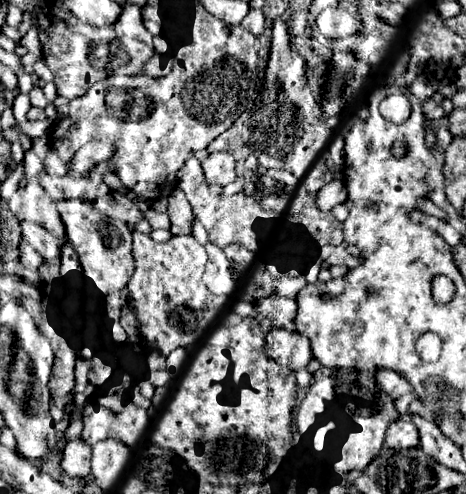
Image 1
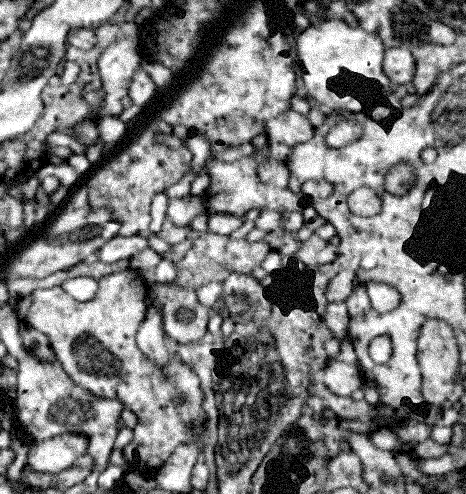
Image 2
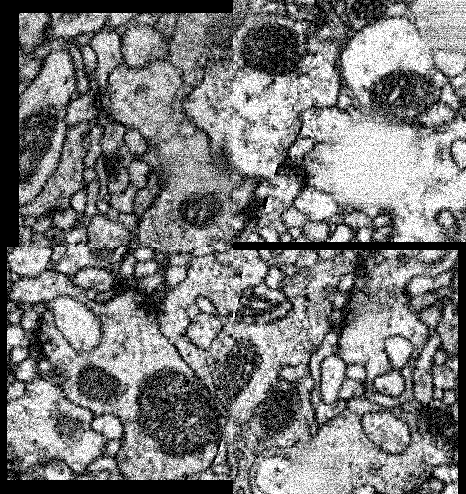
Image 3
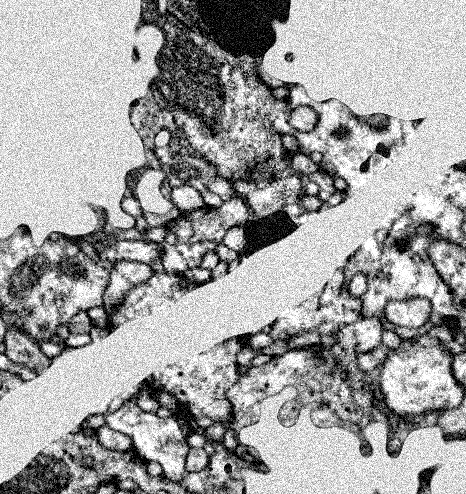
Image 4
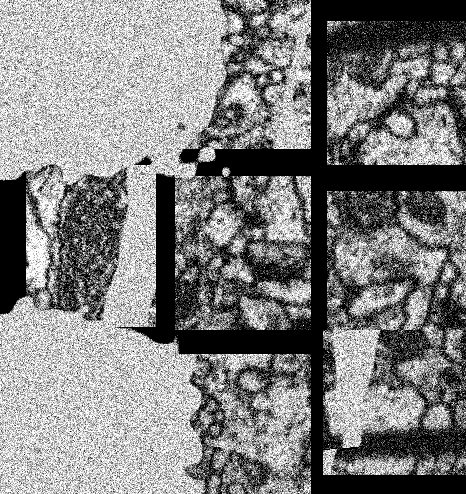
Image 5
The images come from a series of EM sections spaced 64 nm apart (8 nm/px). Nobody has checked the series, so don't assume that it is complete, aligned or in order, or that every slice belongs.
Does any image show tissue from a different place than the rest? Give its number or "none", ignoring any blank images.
none

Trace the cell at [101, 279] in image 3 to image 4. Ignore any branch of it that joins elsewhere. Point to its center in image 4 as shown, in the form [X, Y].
[142, 250]

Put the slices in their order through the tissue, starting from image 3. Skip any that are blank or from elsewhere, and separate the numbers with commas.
3, 1, 2, 5, 4

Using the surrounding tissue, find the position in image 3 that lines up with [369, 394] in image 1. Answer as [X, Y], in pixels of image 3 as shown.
[409, 95]

